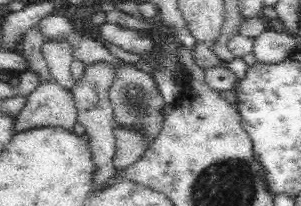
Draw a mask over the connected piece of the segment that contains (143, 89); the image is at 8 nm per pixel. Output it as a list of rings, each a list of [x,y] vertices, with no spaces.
[[[123,64],[115,68],[115,80],[109,84],[108,99],[114,112],[114,124],[122,128],[132,128],[144,134],[148,142],[153,142],[163,128],[165,116],[162,109],[167,107],[163,96],[157,90],[153,76],[133,68],[131,64]]]

